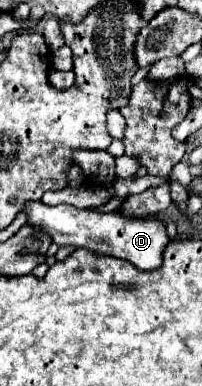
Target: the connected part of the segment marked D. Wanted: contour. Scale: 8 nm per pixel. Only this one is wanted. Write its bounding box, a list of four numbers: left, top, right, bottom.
[25,202,169,270]

